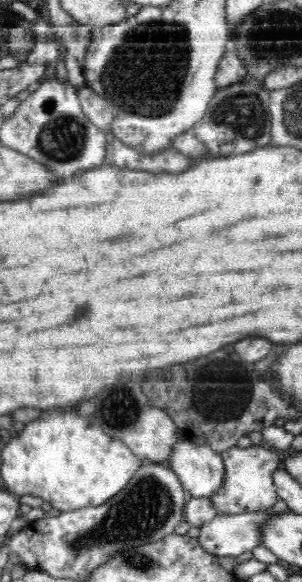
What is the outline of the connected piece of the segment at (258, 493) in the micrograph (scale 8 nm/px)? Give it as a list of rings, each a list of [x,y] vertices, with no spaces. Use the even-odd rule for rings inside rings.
[[[237,446],[221,453],[225,466],[223,486],[209,499],[215,506],[217,516],[228,516],[242,512],[255,512],[274,506],[279,496],[273,483],[275,470],[280,466],[278,450],[269,450],[263,446],[240,448]]]

